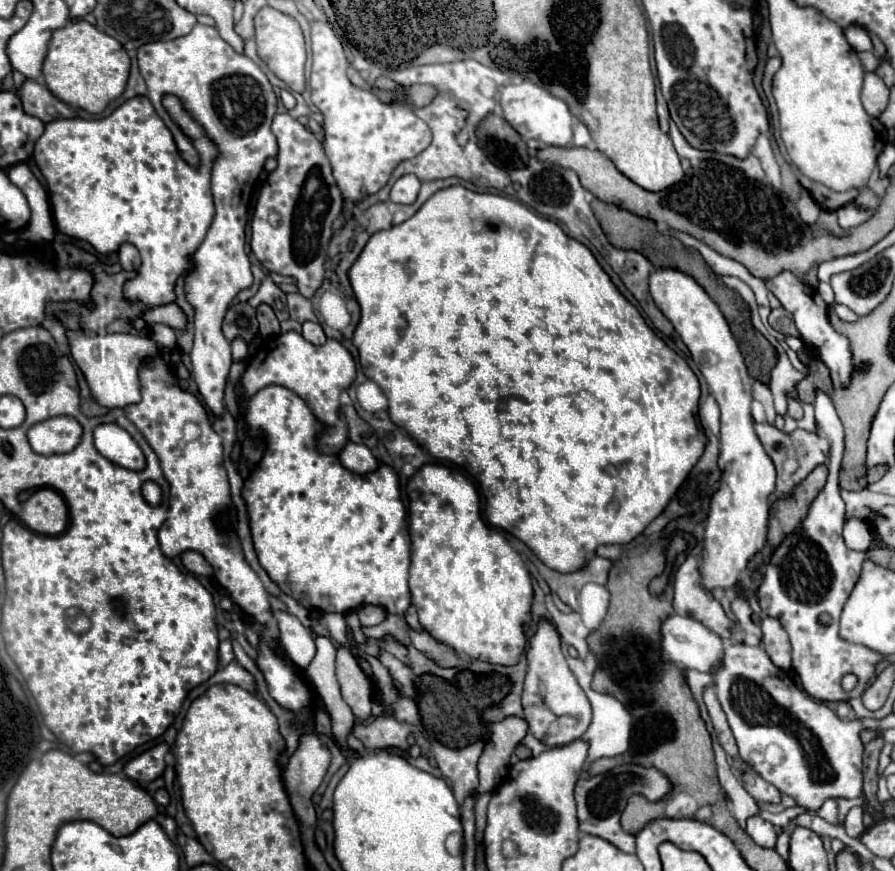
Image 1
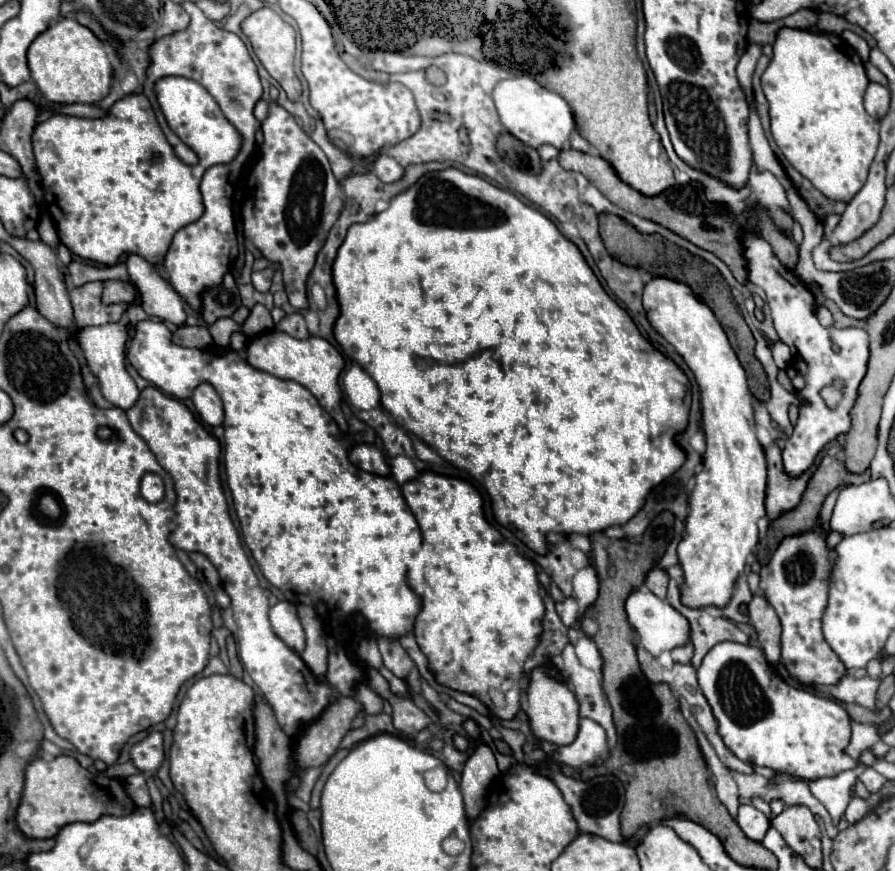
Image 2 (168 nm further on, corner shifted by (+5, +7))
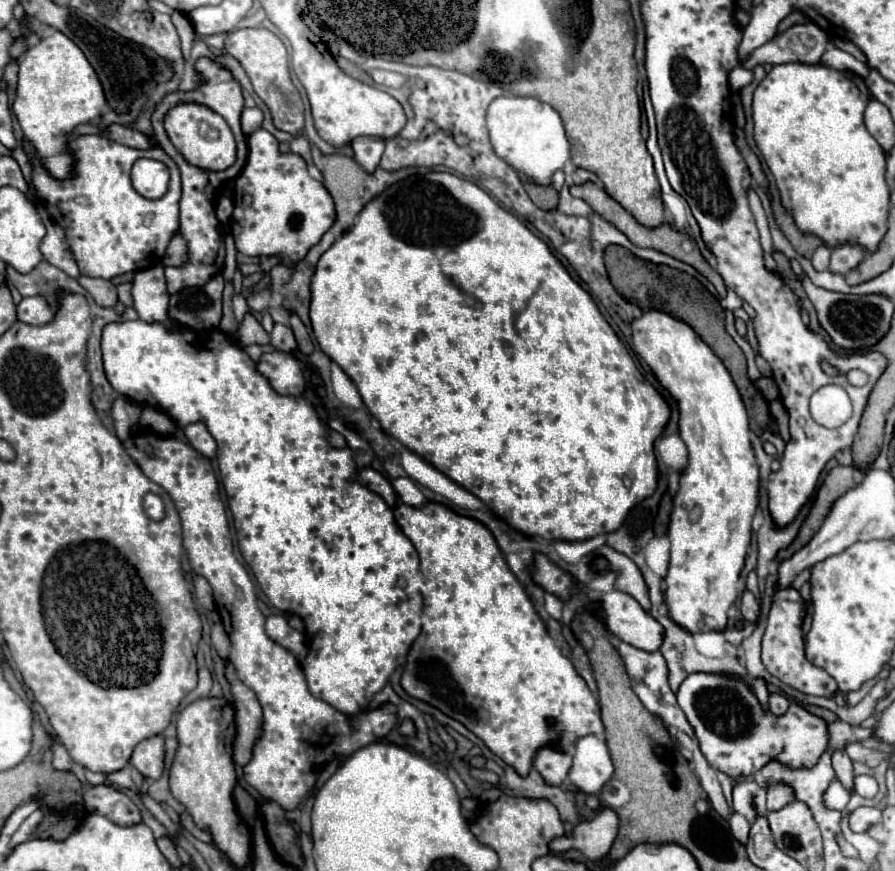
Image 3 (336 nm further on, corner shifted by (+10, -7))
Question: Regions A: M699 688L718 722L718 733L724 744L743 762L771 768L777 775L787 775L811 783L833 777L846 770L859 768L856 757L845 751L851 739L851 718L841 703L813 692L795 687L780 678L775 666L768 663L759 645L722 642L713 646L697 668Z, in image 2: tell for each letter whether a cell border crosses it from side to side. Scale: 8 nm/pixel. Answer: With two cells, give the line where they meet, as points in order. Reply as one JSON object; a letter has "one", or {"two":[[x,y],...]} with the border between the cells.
{"A":"one"}

